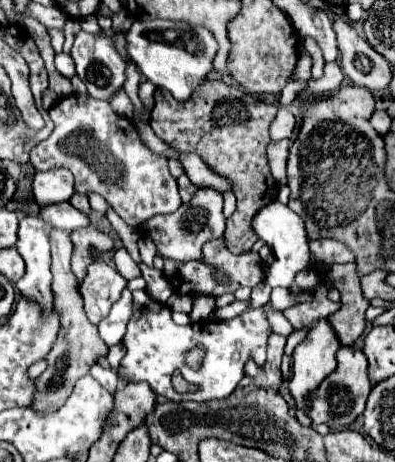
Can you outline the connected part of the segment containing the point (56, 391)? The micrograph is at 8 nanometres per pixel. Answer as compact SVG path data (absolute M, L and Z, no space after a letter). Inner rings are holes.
M53 229L49 233L49 241L51 241L51 273L53 273L53 295L55 295L55 309L61 321L61 329L57 333L57 339L49 351L49 355L45 357L47 361L47 369L35 379L35 393L33 393L33 403L31 409L33 411L41 411L45 415L55 413L71 395L73 385L79 377L89 373L89 365L97 363L99 357L107 357L109 347L99 339L97 327L87 319L85 311L83 311L83 301L81 295L77 291L77 277L71 271L71 253L73 253L73 243L68 233L60 229Z

